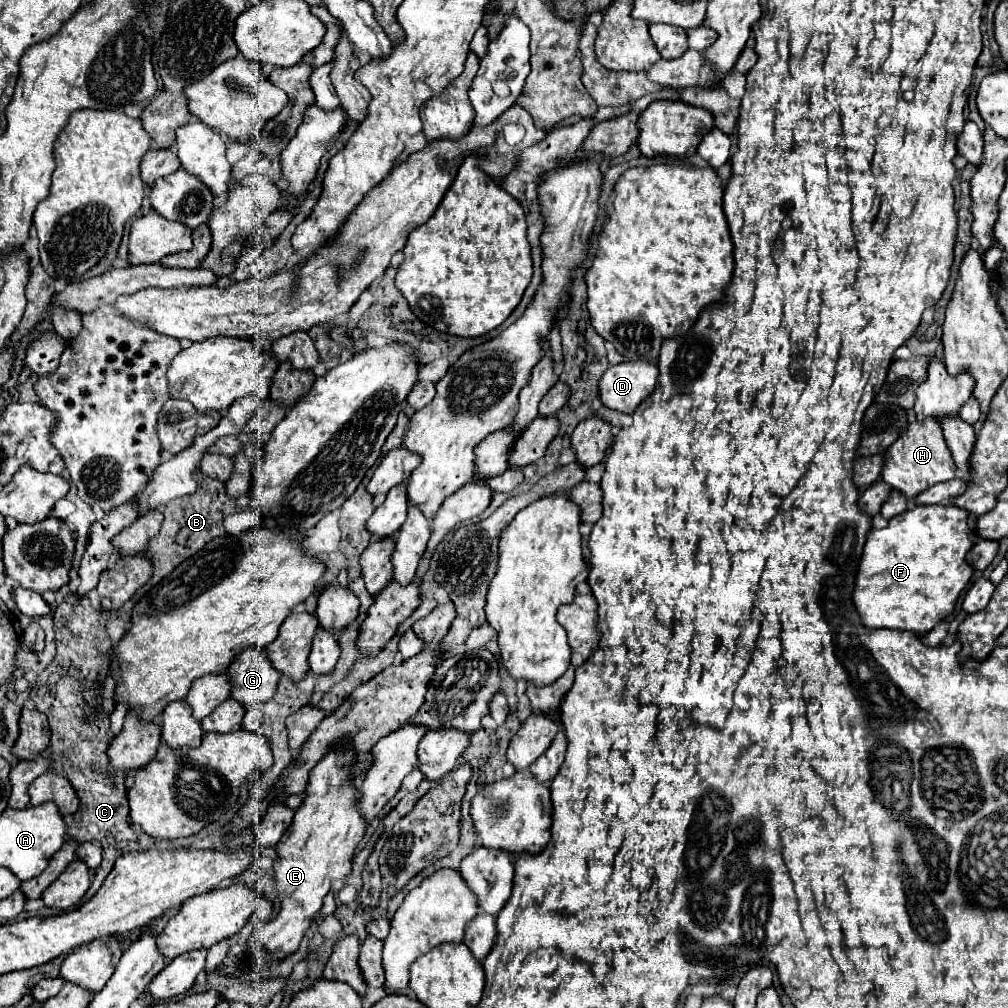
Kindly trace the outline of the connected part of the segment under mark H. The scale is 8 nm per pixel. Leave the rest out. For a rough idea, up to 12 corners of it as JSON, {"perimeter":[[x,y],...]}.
{"perimeter":[[913,420],[881,478],[905,496],[955,478],[937,420]]}

